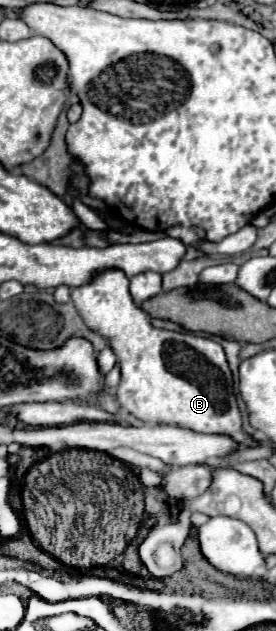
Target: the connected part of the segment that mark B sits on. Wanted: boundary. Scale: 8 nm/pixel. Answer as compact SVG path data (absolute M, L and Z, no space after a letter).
M109 268L91 282L71 288L77 314L89 330L103 336L119 360L119 404L141 422L175 424L203 434L233 434L251 438L241 430L241 414L233 394L233 378L221 344L189 332L155 328L129 294L129 278L119 268Z

